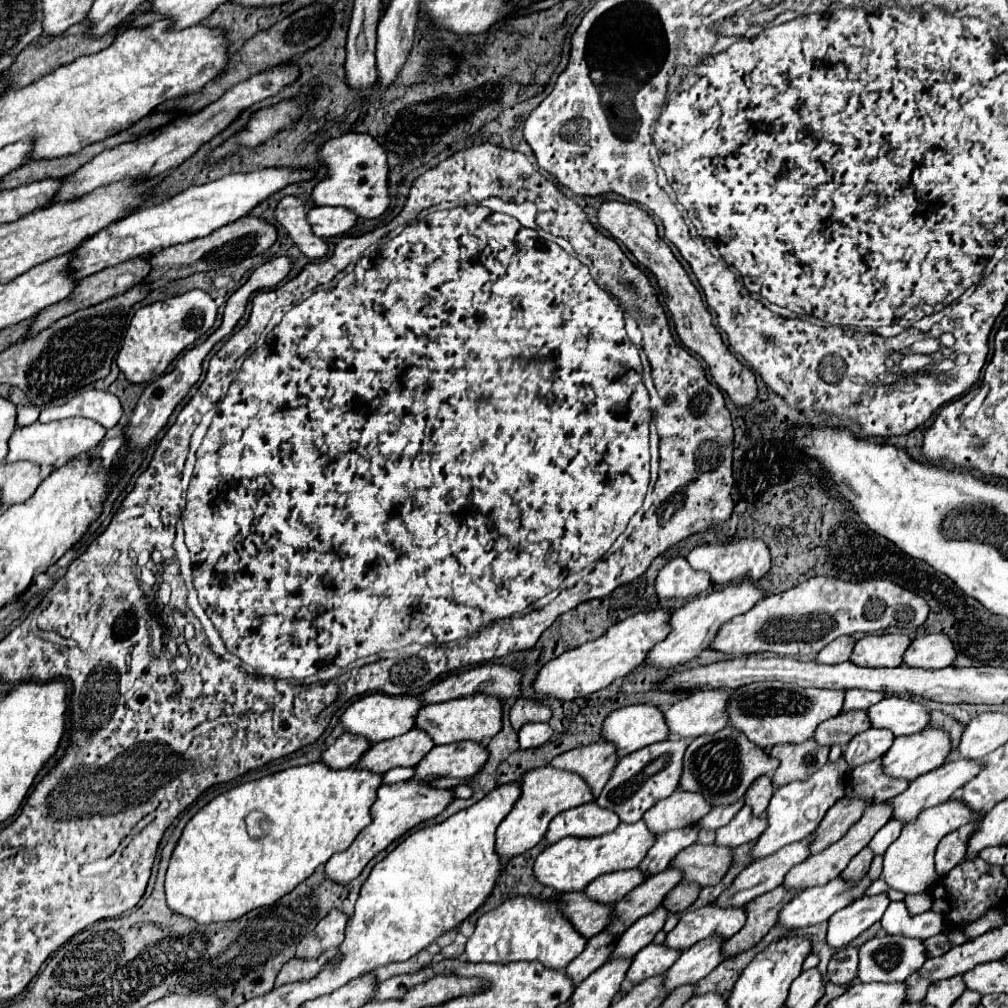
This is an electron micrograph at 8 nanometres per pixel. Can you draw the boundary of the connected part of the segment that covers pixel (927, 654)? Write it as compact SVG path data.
M923 635L917 637L903 655L903 663L909 667L939 669L955 661L955 647L947 635Z

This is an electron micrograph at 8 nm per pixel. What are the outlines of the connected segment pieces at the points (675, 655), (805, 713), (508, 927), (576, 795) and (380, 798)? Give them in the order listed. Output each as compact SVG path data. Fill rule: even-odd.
M735 581L727 587L723 587L721 591L713 591L709 595L699 595L689 599L681 609L677 609L671 617L671 633L665 641L657 643L649 655L647 655L647 665L653 667L675 667L677 663L685 663L689 659L693 659L695 655L699 655L701 651L707 649L707 645L713 641L713 637L717 635L719 627L723 623L727 623L729 619L747 613L759 599L763 599L767 595L765 589L761 589L759 585L753 585L751 581Z
M781 681L751 683L731 691L727 713L731 727L743 731L755 745L769 749L777 743L803 743L811 739L819 723L841 713L843 697L843 691L803 689L799 685Z
M557 895L549 899L541 897L513 897L501 903L499 907L487 911L477 919L475 933L467 941L465 961L471 963L501 963L507 964L518 961L541 961L549 969L563 971L583 949L587 939L583 939L575 927L567 921L557 901ZM495 943L508 943L511 953L501 960Z
M551 765L527 771L521 777L521 781L523 781L521 797L515 803L515 809L503 819L503 823L497 829L497 853L503 859L511 859L515 855L521 855L521 853L533 849L545 837L551 819L555 815L559 815L561 811L579 807L579 805L595 799L583 777L579 777L577 773L571 773L571 771L551 767Z
M419 779L381 785L379 793L377 793L377 801L371 807L371 815L373 815L371 825L367 825L359 833L359 837L353 841L351 849L345 849L343 853L337 853L335 857L331 857L331 861L327 861L327 865L325 865L327 877L335 883L353 881L377 853L385 851L393 841L401 839L415 825L429 821L429 819L437 817L439 813L443 813L443 809L447 809L447 805L453 799L455 799L455 793L451 789L435 789Z

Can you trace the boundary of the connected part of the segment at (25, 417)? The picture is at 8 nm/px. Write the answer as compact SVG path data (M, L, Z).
M29 405L29 407L21 407L19 413L17 413L17 425L23 427L23 425L29 425L29 423L35 423L39 417L39 409Z

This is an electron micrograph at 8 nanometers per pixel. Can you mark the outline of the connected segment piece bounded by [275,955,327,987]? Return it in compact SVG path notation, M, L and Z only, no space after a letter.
M321 955L317 959L297 959L293 957L291 961L287 961L283 965L283 969L279 971L277 975L277 981L275 981L275 987L283 985L283 983L293 983L293 981L303 981L303 979L311 979L315 977L321 967L327 963L327 957Z

